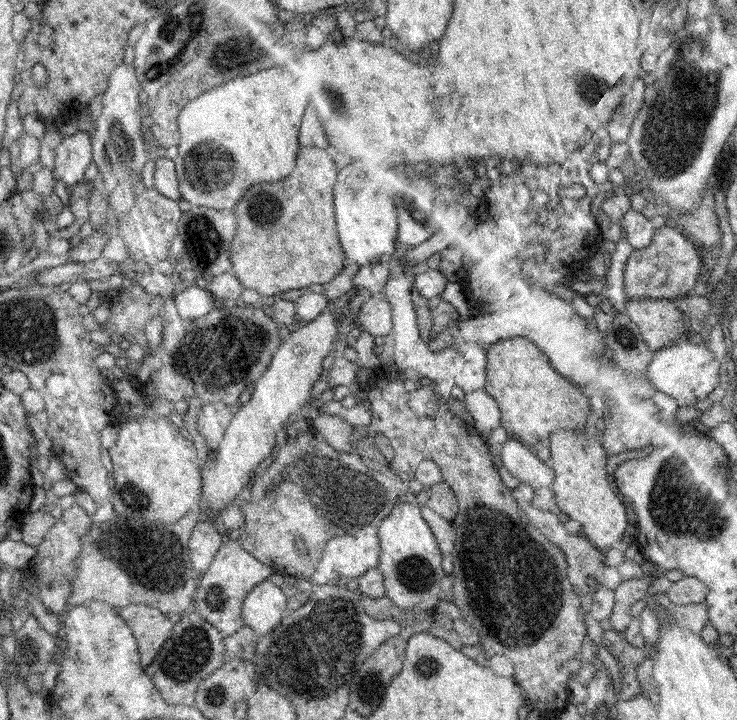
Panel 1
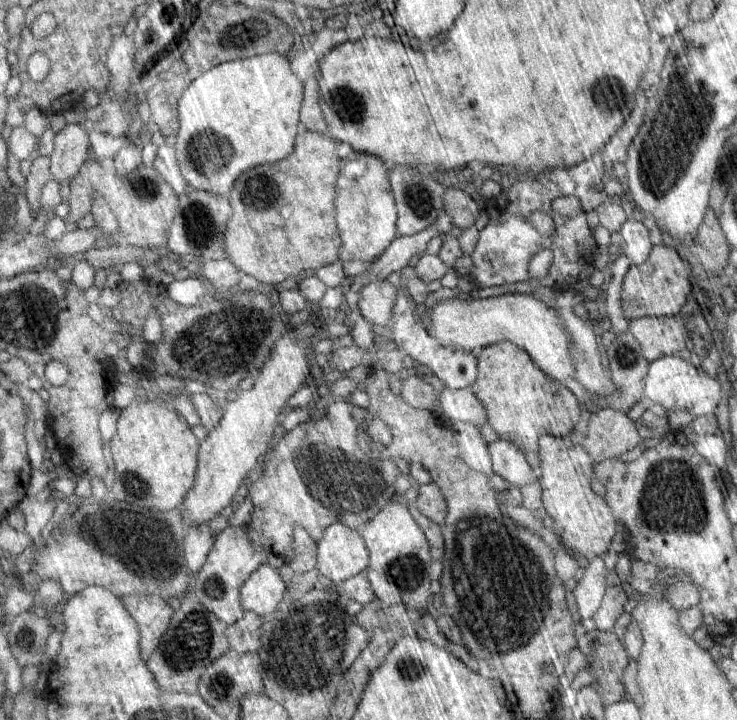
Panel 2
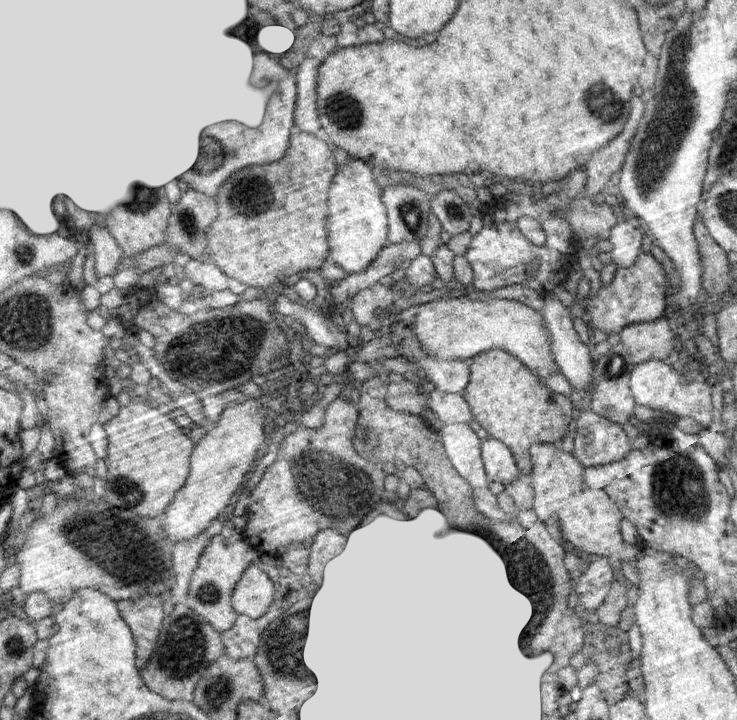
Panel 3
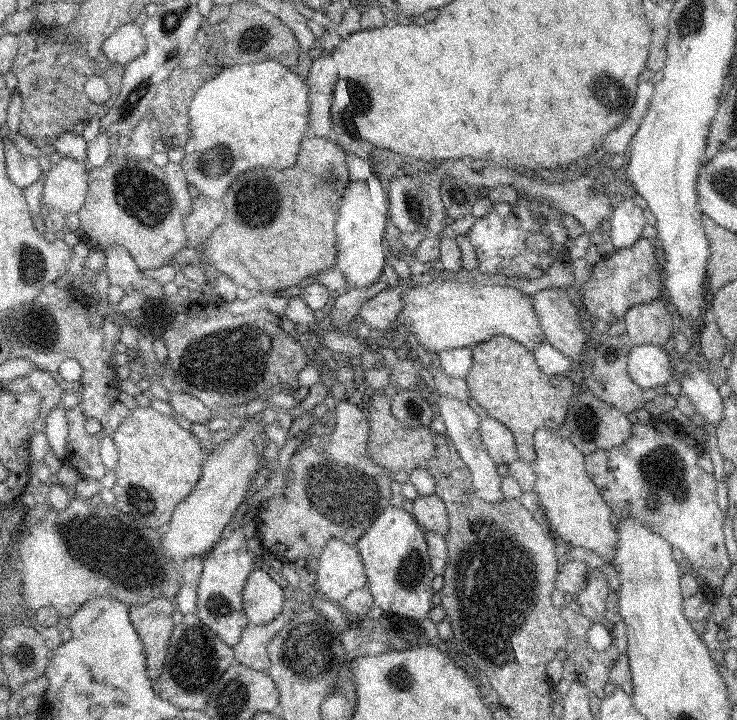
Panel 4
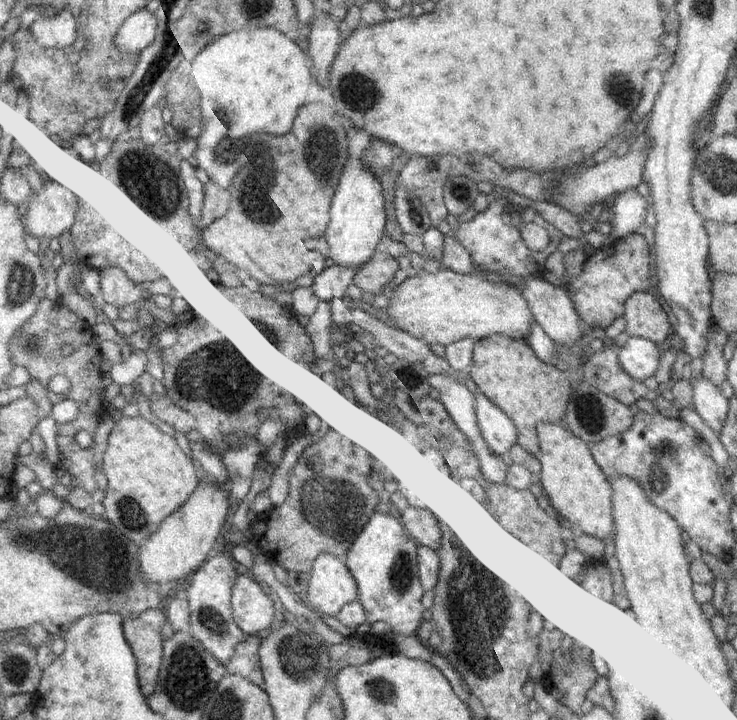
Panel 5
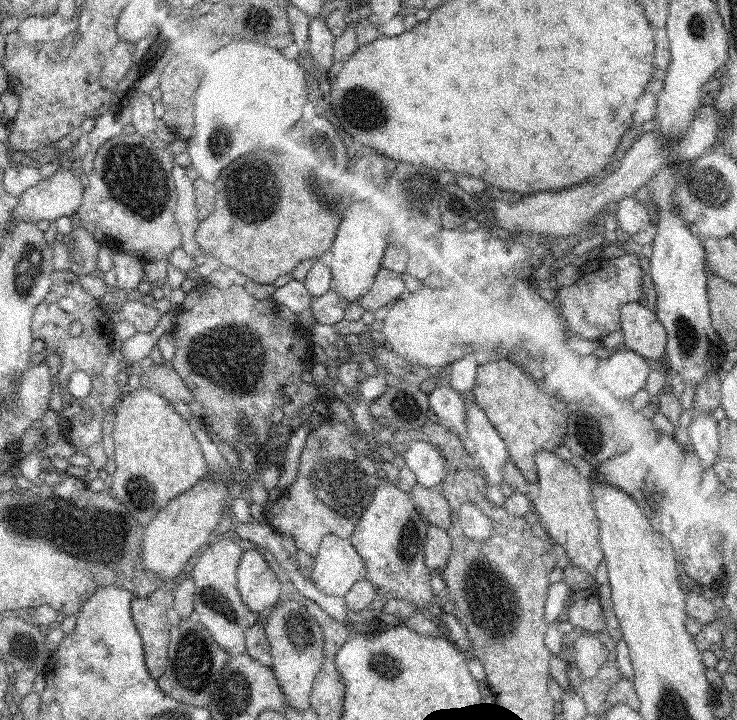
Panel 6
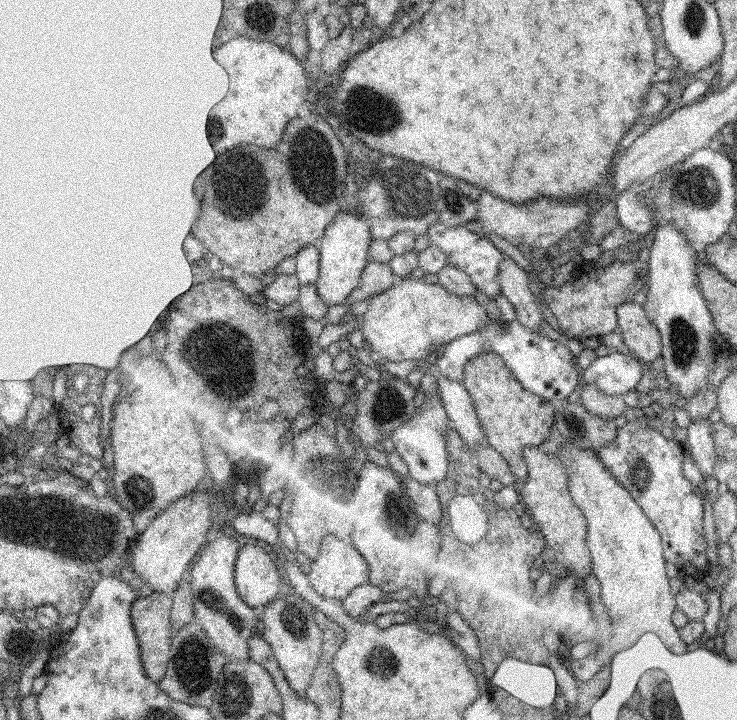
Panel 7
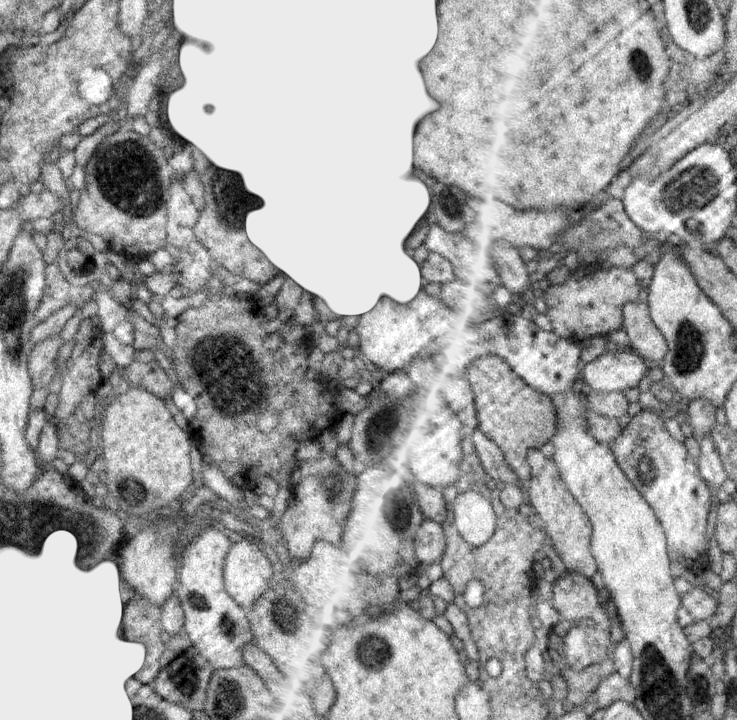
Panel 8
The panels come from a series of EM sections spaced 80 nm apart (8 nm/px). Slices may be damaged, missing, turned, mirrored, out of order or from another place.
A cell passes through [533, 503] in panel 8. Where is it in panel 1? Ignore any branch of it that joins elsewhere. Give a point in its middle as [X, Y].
[581, 491]

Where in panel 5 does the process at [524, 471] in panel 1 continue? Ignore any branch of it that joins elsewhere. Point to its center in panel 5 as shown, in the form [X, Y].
[499, 431]

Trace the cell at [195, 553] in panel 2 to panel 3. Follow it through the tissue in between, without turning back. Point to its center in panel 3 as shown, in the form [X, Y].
[187, 553]

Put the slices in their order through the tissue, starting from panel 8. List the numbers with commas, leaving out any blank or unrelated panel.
8, 7, 6, 5, 4, 3, 2, 1

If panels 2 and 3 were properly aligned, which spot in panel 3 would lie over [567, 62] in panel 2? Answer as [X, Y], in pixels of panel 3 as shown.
[560, 66]

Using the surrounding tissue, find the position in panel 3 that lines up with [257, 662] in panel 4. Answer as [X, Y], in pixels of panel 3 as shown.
[247, 654]

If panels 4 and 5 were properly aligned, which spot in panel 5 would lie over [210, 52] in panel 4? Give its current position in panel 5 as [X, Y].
[207, 21]

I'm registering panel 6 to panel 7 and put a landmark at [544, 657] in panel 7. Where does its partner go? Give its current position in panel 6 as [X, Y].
[543, 657]

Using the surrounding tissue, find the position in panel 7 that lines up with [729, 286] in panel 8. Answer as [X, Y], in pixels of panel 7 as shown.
[722, 288]

